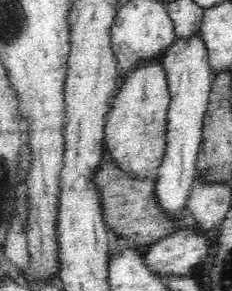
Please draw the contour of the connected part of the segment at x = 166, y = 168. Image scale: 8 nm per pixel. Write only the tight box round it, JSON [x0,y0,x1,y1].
[154,30,214,220]

